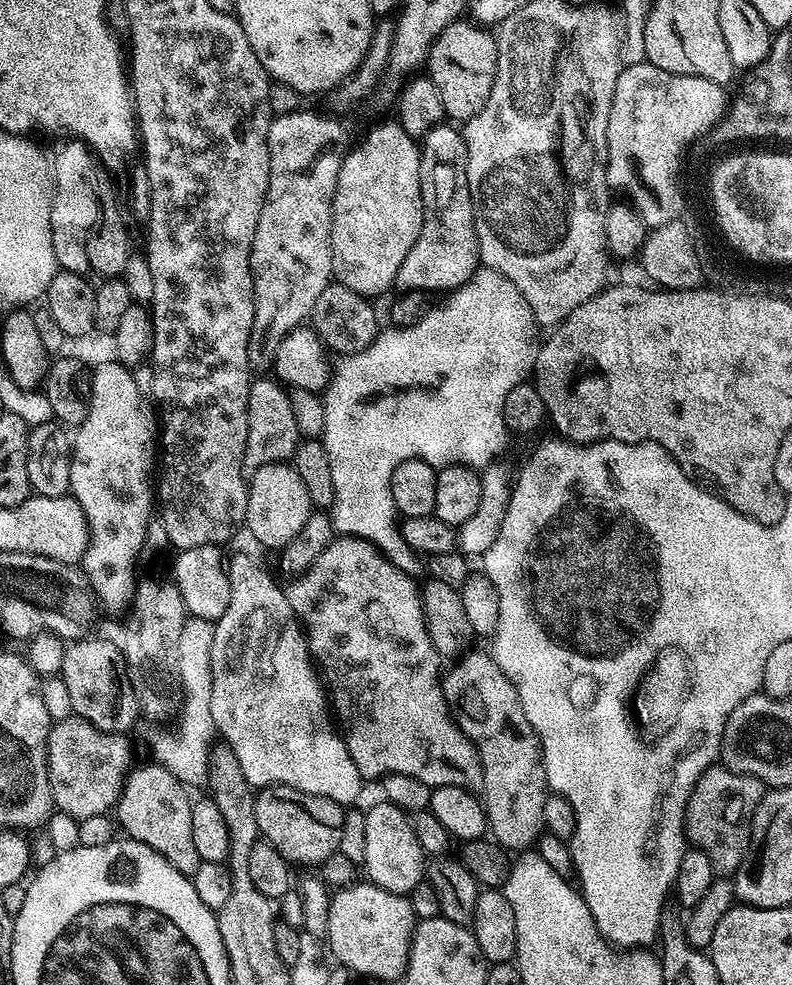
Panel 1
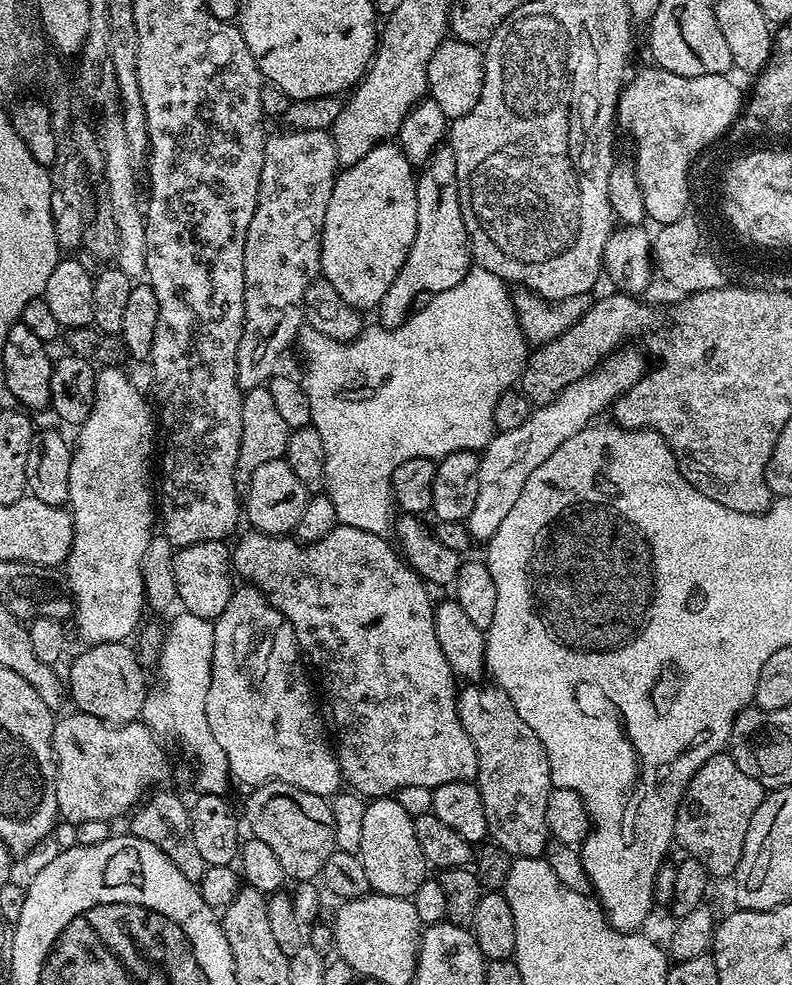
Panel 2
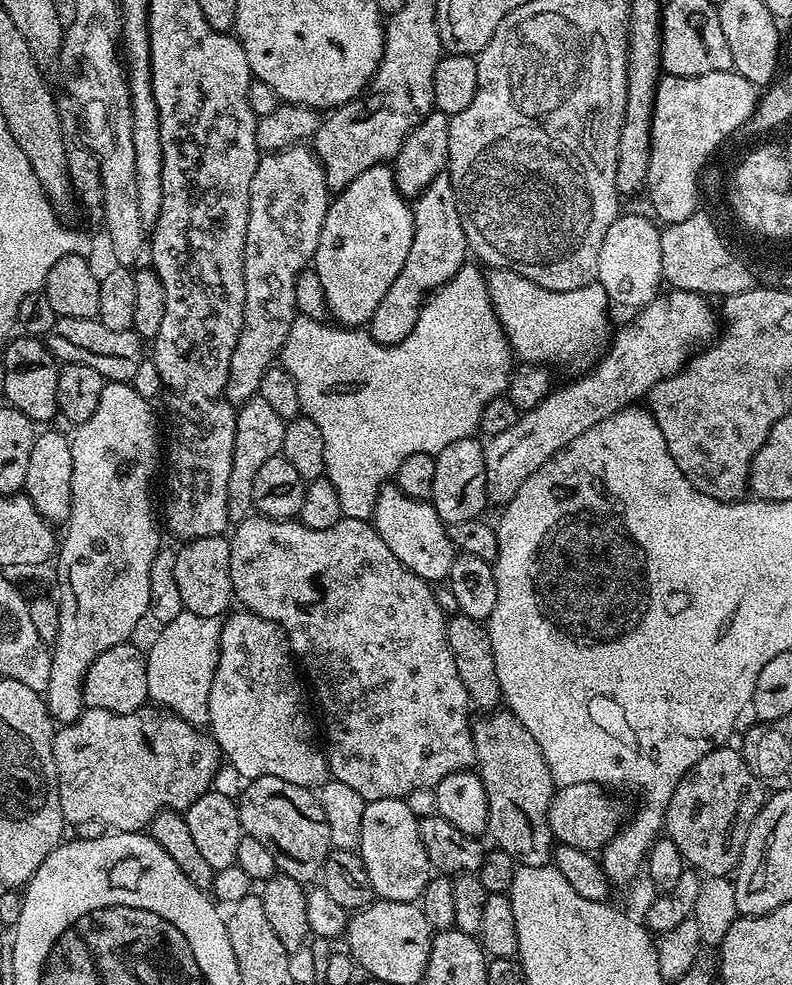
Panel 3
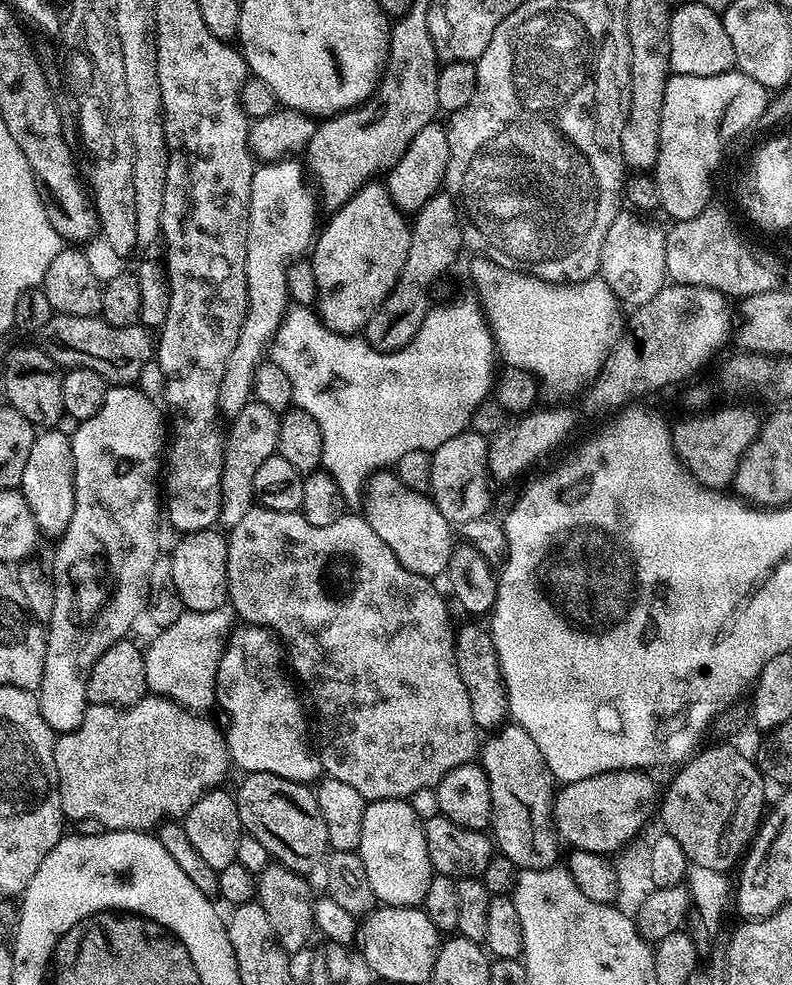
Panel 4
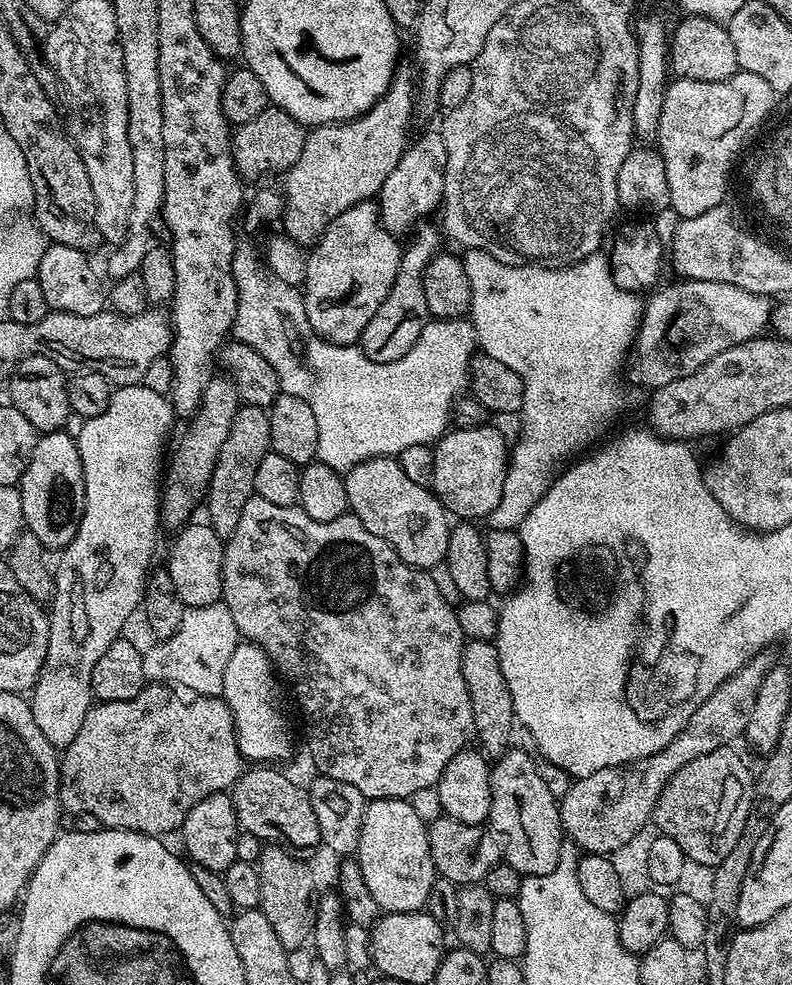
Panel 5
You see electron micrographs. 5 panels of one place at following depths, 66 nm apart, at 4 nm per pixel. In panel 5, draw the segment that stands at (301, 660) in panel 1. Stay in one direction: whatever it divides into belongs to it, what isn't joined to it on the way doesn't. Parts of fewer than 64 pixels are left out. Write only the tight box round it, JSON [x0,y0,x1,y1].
[222,642,292,762]

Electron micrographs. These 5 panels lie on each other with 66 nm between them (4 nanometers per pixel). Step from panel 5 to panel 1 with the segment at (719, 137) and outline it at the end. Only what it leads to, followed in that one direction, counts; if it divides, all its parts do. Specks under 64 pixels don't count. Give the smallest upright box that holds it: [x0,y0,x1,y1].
[606,64,729,226]

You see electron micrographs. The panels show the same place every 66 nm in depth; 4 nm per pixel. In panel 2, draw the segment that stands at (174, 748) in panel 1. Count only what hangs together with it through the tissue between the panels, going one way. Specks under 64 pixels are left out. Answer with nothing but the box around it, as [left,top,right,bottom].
[140,612,232,797]

